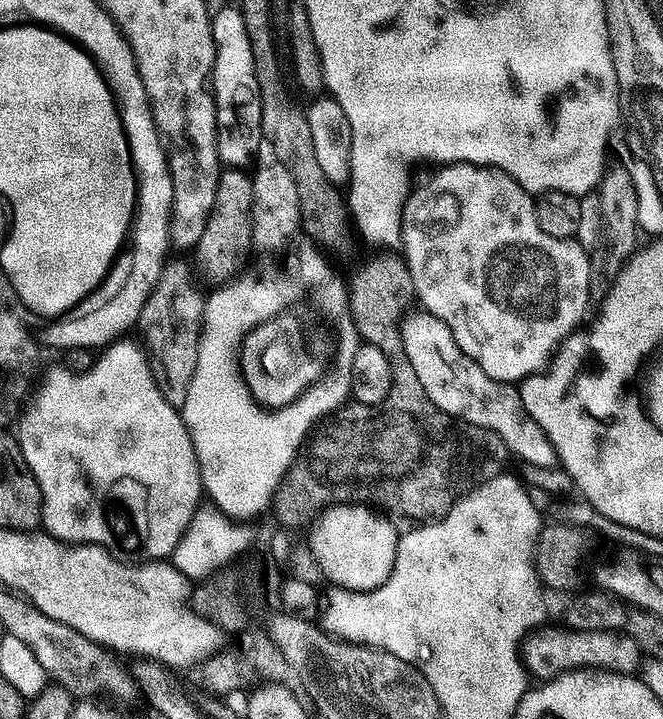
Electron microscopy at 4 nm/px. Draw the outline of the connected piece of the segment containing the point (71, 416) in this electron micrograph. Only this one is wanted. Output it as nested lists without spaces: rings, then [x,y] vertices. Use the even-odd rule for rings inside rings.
[[[121,338],[105,347],[84,371],[75,367],[52,368],[39,381],[34,395],[27,401],[22,415],[19,417],[20,429],[14,435],[26,458],[28,468],[40,487],[42,494],[42,524],[48,535],[63,540],[65,544],[97,544],[106,549],[118,560],[128,562],[164,562],[169,559],[178,546],[180,535],[190,526],[190,520],[202,507],[202,497],[205,495],[204,483],[200,481],[198,458],[194,454],[194,442],[190,442],[190,434],[184,425],[183,415],[162,394],[160,384],[156,381],[156,373],[152,370],[152,361],[145,349],[139,343],[131,344],[128,338]]]

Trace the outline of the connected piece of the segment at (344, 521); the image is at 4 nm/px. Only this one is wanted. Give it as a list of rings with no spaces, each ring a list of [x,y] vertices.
[[[335,504],[333,508],[325,508],[311,525],[310,533],[312,532],[312,556],[316,559],[321,574],[329,580],[327,583],[338,588],[348,588],[351,592],[373,592],[378,586],[382,586],[382,582],[386,582],[386,578],[392,576],[394,558],[398,555],[398,531],[396,532],[396,528],[391,522],[393,523],[387,515],[377,514],[367,504]]]

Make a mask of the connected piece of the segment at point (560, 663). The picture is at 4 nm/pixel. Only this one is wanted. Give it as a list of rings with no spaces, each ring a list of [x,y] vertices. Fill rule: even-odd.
[[[541,627],[533,631],[523,641],[522,659],[525,669],[537,681],[553,680],[555,676],[561,676],[564,672],[572,672],[576,668],[600,668],[603,672],[627,672],[637,671],[640,664],[642,649],[640,643],[623,630],[615,632],[573,632]]]

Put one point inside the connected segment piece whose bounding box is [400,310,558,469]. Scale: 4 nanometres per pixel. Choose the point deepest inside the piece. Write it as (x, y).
(455, 383)

